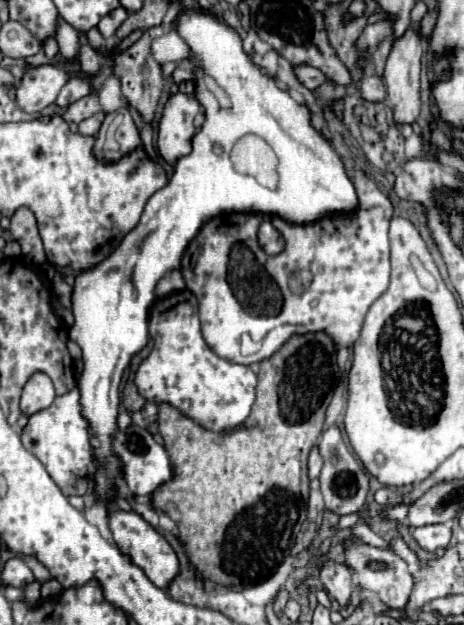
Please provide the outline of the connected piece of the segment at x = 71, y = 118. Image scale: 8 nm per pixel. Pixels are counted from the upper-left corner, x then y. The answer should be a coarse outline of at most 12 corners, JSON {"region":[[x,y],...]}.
{"region":[[84,96],[70,104],[62,118],[80,124],[100,112],[96,96]]}

